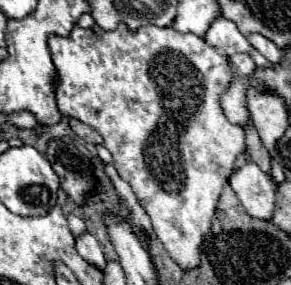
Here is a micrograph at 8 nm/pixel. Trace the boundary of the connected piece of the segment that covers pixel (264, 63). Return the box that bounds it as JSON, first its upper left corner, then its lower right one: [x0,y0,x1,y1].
[205,16,273,68]

